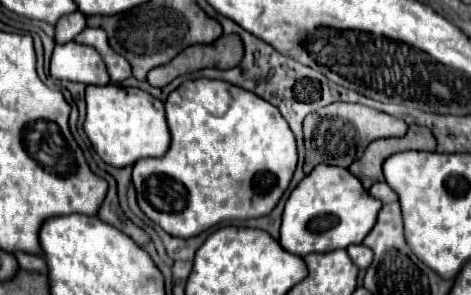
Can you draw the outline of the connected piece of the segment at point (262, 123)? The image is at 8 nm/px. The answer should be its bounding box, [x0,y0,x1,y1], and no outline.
[132,80,296,238]

